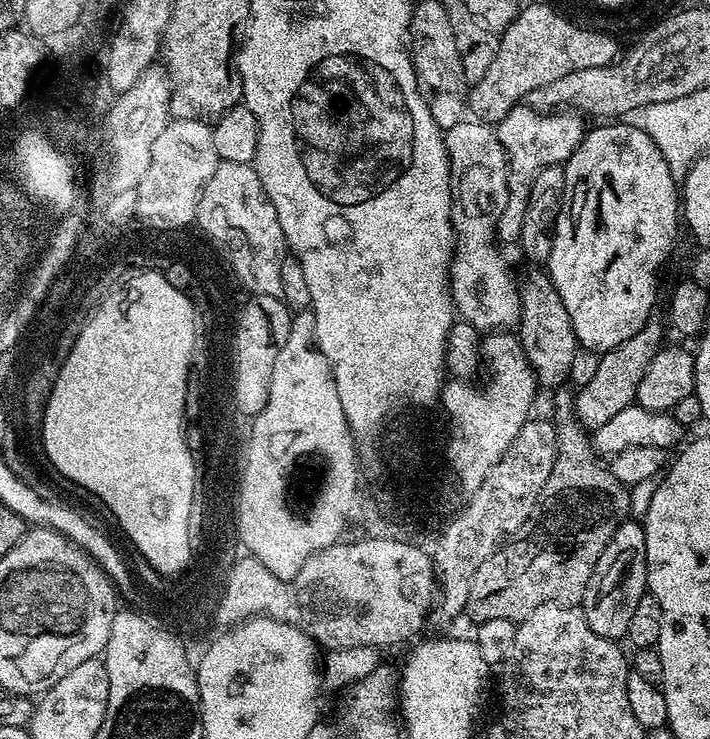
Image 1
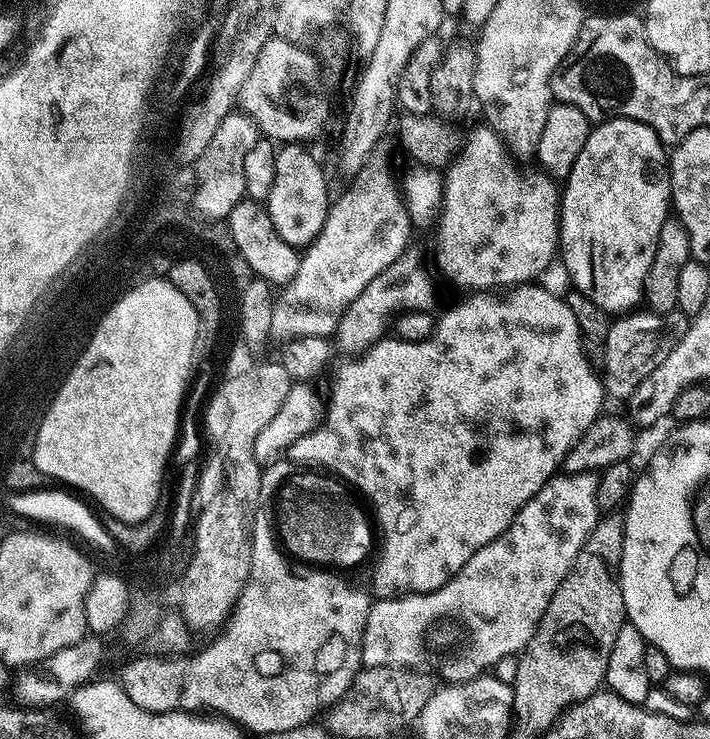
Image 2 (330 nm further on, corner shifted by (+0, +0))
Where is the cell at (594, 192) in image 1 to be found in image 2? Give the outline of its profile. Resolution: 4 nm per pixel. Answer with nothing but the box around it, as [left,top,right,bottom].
[558,116,672,314]

